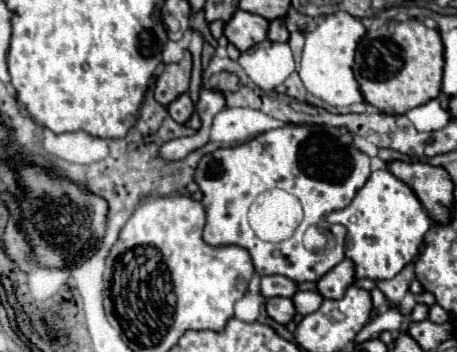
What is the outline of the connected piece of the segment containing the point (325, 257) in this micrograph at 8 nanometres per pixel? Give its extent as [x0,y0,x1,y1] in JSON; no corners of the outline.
[194,125,370,283]

